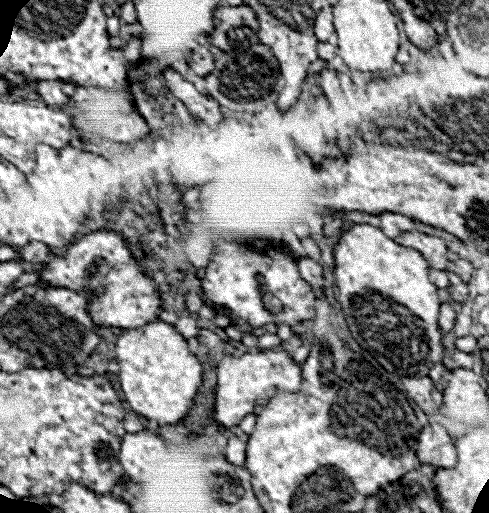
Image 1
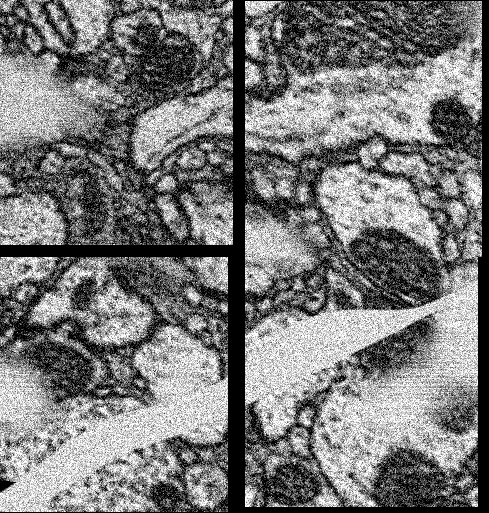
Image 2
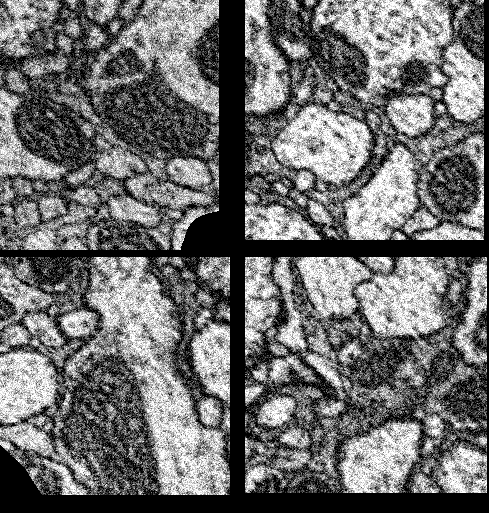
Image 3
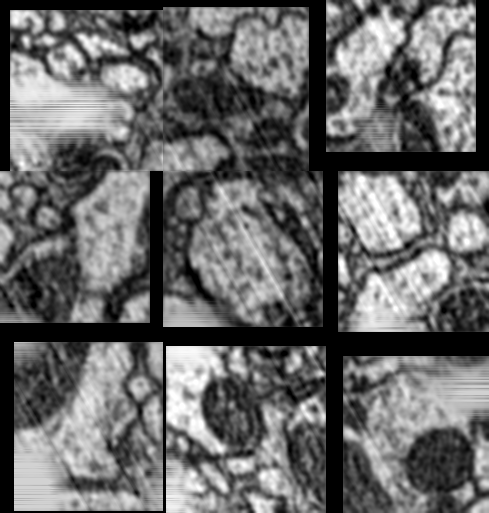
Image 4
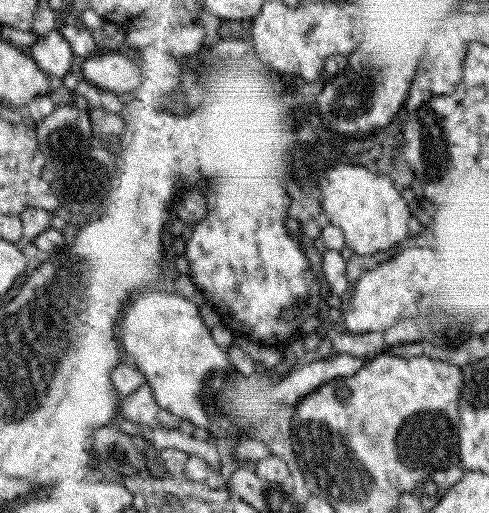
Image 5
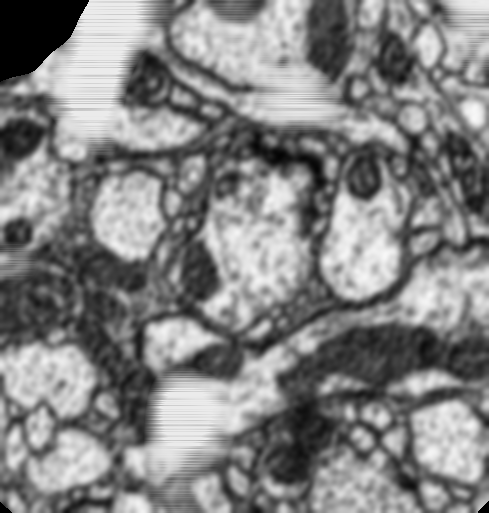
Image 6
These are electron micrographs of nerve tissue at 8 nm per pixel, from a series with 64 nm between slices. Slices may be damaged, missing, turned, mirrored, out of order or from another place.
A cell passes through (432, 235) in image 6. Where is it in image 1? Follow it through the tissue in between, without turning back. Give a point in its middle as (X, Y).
(394, 225)

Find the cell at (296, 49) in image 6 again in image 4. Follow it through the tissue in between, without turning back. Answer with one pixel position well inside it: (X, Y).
(379, 456)

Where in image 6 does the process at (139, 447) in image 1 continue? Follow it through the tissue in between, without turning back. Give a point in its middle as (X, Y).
(71, 140)

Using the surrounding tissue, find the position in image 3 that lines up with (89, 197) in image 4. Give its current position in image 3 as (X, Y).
(89, 285)

